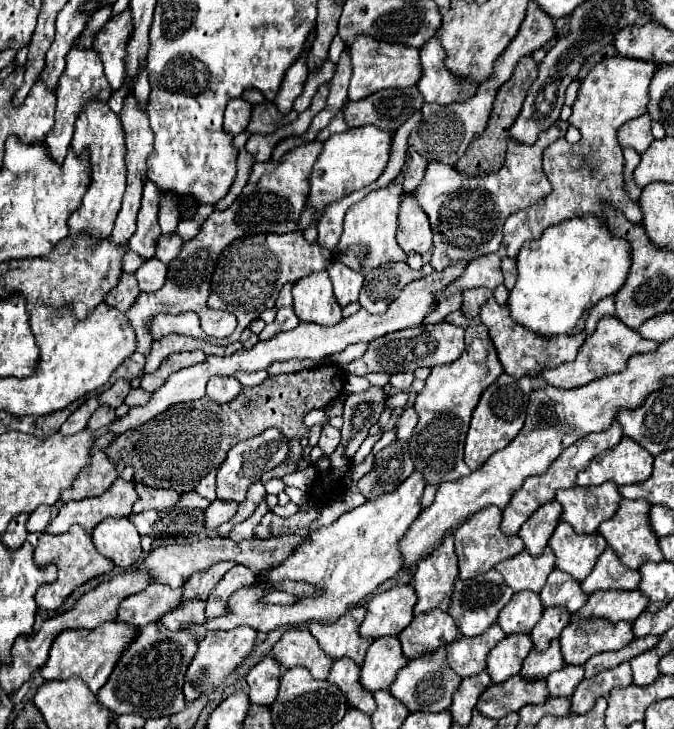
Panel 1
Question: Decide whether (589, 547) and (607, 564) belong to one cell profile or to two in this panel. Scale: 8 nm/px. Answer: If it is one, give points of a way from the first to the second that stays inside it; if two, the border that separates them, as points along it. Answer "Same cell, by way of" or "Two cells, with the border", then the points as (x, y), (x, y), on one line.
Two cells, with the border (580, 583), (589, 576), (590, 571), (593, 571), (598, 557), (608, 547)

